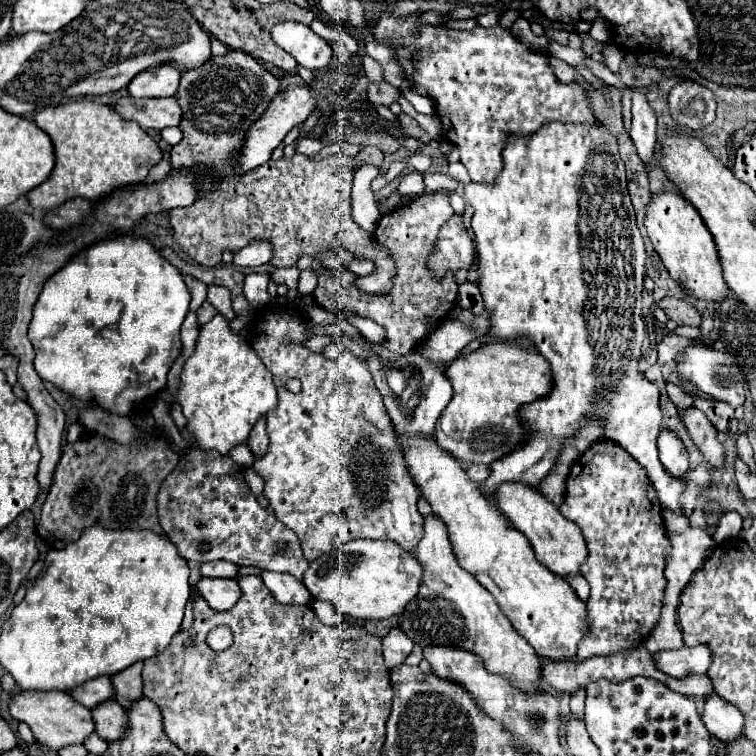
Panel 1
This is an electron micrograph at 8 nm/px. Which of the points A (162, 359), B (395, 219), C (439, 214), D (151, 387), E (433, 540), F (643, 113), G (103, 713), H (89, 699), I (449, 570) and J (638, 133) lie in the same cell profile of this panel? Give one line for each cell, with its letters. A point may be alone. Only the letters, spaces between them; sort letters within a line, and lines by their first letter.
A D
B C
E I
F J
G
H

